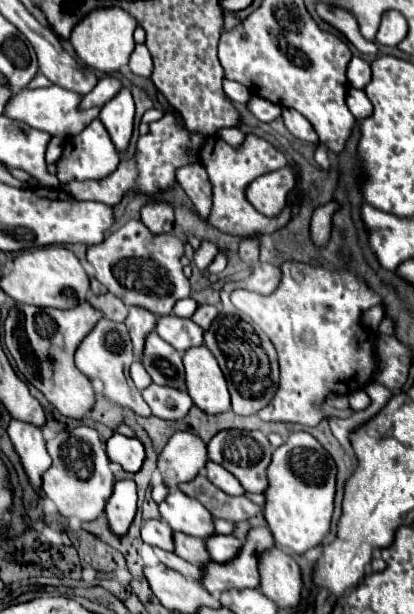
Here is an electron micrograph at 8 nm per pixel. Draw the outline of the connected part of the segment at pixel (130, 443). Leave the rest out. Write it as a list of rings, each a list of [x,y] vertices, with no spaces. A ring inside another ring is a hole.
[[[115,433],[107,441],[107,455],[129,473],[137,473],[145,461],[143,443],[137,437],[125,437],[121,433]]]

